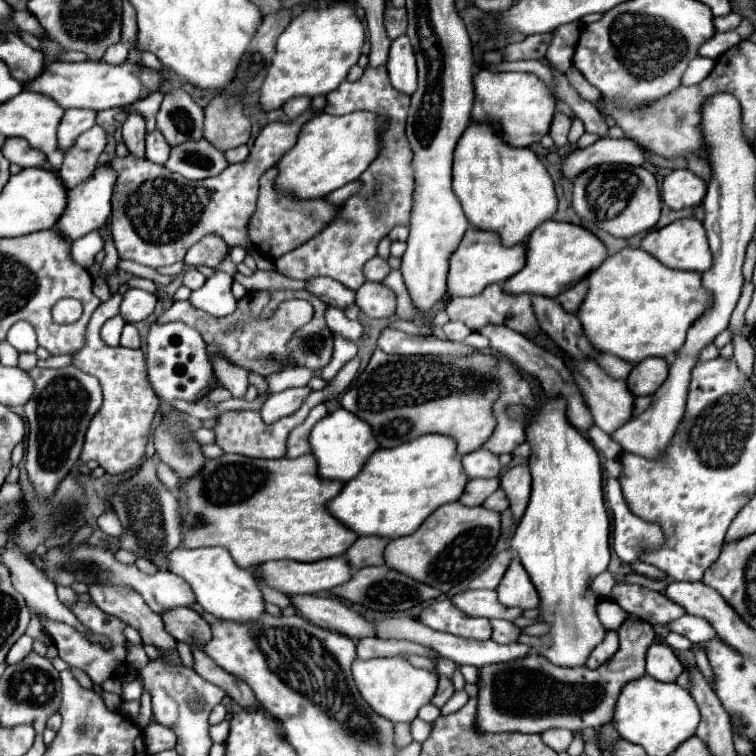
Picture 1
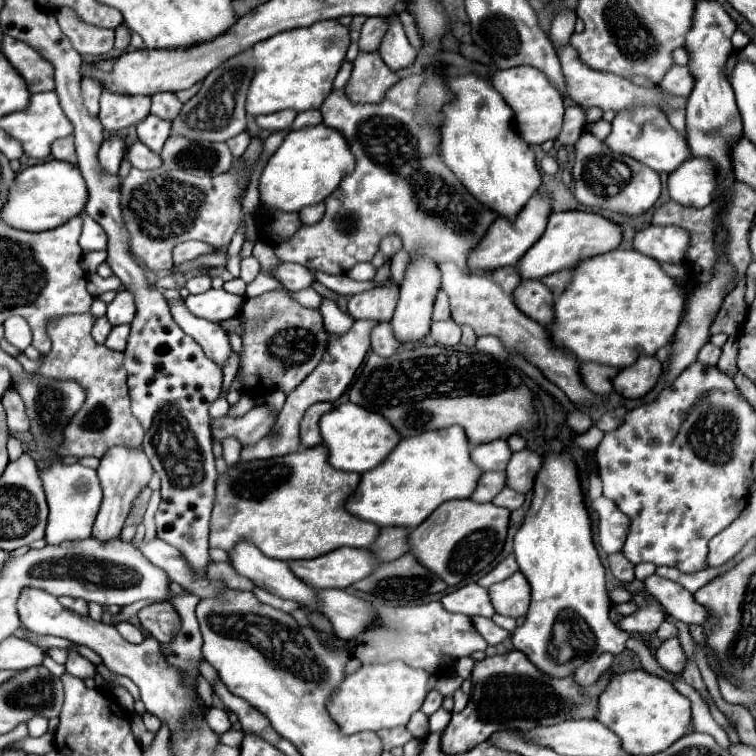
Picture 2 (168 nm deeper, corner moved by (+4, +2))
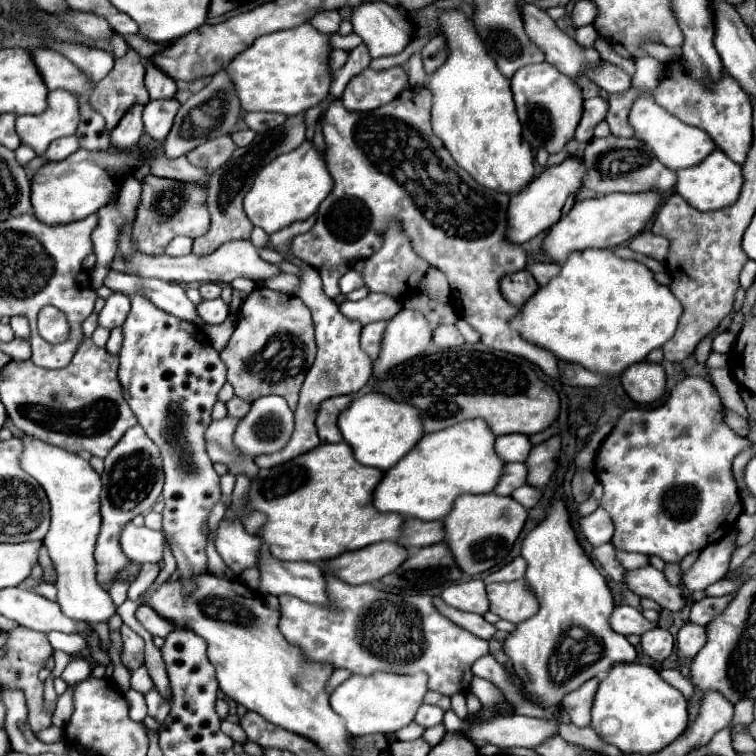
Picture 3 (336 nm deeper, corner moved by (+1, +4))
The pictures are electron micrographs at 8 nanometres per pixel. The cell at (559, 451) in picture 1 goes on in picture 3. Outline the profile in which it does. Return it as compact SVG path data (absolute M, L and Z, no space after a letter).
M552 501L548 517L526 535L522 543L522 557L526 559L524 579L534 591L540 609L528 621L518 623L516 629L504 639L504 653L510 659L510 667L520 681L524 695L532 697L540 707L550 709L558 707L564 695L576 691L576 687L580 687L588 679L604 677L614 663L632 663L636 659L636 649L628 643L624 635L618 635L608 627L608 617L614 609L612 593L606 585L606 579L580 547L562 501Z

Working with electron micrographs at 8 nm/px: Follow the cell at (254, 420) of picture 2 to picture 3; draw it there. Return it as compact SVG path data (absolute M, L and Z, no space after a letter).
M224 417L208 425L208 431L204 435L208 457L212 459L212 463L226 463L230 473L234 475L244 473L248 475L248 479L256 479L260 467L252 459L242 459L236 453L236 447L232 443L236 425L238 425L238 419L232 419L232 417Z

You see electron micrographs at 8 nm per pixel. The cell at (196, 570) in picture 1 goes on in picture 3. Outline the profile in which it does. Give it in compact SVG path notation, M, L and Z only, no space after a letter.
M126 523L120 533L120 547L132 563L160 563L164 549L162 531L152 531L148 527L136 527Z

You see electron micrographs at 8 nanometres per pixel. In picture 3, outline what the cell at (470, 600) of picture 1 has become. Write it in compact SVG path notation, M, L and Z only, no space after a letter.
M482 579L454 583L442 591L442 599L460 611L470 611L478 615L484 615L488 611L488 597Z

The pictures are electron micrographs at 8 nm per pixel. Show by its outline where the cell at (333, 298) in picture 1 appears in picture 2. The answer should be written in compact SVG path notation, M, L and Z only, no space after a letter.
M281 263L277 269L273 269L273 277L279 279L289 291L301 291L315 283L313 273L297 263Z

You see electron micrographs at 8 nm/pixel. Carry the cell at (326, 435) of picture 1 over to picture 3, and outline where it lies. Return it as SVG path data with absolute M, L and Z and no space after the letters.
M376 391L356 397L338 417L338 427L344 441L354 449L356 459L362 465L378 467L382 471L394 467L424 435L424 427L420 427L420 411L416 411L410 403L396 403L394 399L388 399Z

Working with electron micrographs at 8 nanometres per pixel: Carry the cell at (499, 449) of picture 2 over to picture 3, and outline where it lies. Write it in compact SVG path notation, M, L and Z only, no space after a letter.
M500 435L496 439L496 453L504 463L524 461L530 449L532 449L532 443L530 443L530 437L526 435Z

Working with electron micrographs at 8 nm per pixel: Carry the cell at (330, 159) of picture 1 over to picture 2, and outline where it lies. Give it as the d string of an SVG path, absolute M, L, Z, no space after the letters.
M325 123L289 131L285 135L283 143L279 145L279 149L269 159L269 163L263 169L263 175L259 179L261 197L259 197L259 211L255 213L255 223L261 213L261 207L263 209L273 207L273 209L281 209L281 211L299 211L307 205L323 201L327 195L333 193L333 189L337 189L337 185L341 183L341 177L345 177L345 173L353 171L353 165L355 165L355 157L349 153L349 145L345 145L345 137L341 137L341 133L337 133L335 129L329 129Z

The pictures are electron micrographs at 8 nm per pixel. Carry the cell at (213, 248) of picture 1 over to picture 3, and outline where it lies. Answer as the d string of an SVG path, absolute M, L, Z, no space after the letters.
M176 237L176 239L172 239L172 243L166 247L164 253L170 255L170 257L190 255L190 253L192 253L192 239L190 239L190 237Z

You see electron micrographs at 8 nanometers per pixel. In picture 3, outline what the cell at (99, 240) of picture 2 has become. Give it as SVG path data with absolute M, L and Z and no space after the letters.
M132 175L122 181L118 199L112 207L102 207L98 211L98 227L92 233L96 267L92 271L92 287L102 287L104 277L108 275L108 265L116 255L118 237L124 225L134 223L136 207L140 203L140 181Z

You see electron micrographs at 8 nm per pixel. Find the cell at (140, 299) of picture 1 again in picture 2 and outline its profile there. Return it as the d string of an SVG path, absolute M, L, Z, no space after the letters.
M119 291L117 297L107 305L107 319L111 325L131 323L137 313L137 305L129 291Z

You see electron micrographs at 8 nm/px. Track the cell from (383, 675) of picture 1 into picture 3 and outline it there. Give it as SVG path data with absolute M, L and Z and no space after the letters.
M374 673L368 677L352 675L330 695L330 707L344 719L350 735L362 737L370 733L394 733L412 723L426 693L426 675L394 675Z

